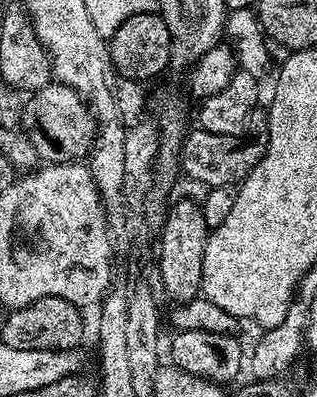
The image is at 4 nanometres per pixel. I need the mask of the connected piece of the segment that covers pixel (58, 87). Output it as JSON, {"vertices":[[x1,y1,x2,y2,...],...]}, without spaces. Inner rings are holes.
{"vertices":[[56,80,28,95,22,112,22,126,34,142,40,161,45,164,88,159,97,135,97,122,89,105,79,96,79,92]]}

